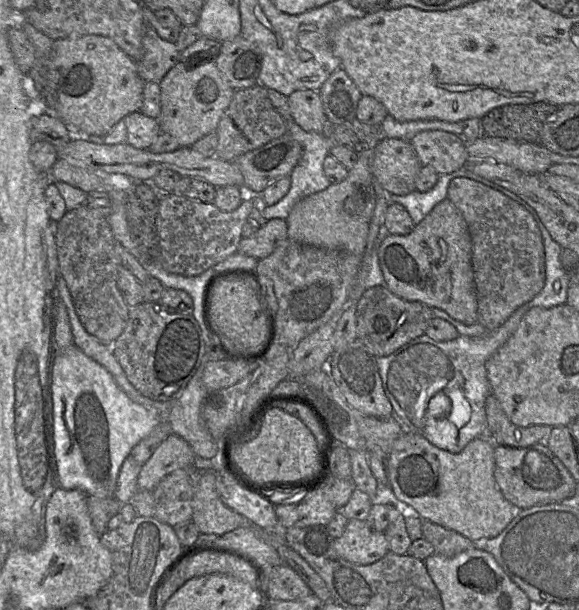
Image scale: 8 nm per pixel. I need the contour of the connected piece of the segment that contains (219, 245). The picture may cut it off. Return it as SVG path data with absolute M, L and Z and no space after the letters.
M161 192L157 214L159 264L170 273L200 275L237 252L243 224L258 204L259 195L246 195L234 211L224 212L212 203L203 203L174 192Z

